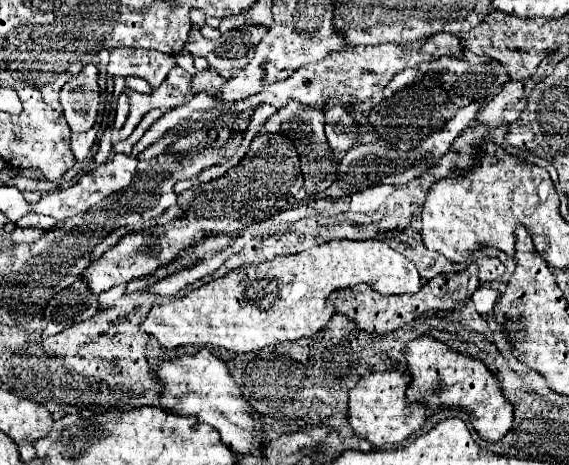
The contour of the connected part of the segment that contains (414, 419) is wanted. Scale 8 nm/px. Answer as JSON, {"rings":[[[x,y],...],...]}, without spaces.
{"rings":[[[399,371],[365,373],[357,385],[349,389],[347,419],[359,439],[367,439],[375,449],[391,449],[423,427],[427,419],[425,407],[421,403],[409,403],[405,397],[409,381],[409,375]]]}

